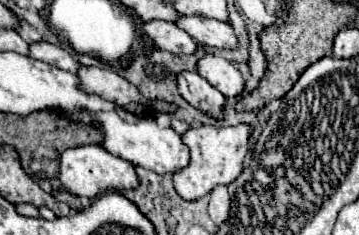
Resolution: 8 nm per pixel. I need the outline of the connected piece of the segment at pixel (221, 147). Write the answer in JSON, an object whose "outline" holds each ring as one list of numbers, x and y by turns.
{"outline":[[210,125,210,127,198,127,198,129,186,131,182,135,182,141,190,149,190,163,182,171,176,171,172,175,172,183,178,195,186,201,194,201,210,193,216,185,228,185,234,179,238,179,244,167,244,159,250,153,248,135,250,135,248,125,238,125,238,127]]}

